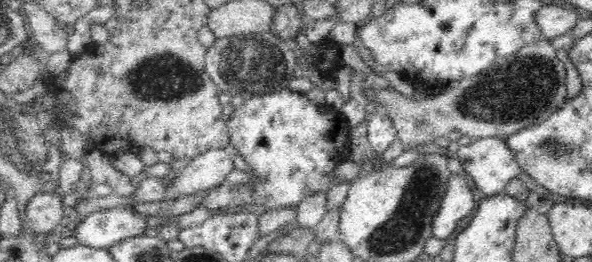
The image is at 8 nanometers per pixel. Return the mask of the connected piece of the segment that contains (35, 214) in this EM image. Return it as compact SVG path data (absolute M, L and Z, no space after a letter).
M40 190L27 205L27 223L36 237L48 236L63 219L63 205L59 194Z

